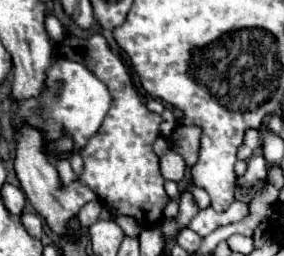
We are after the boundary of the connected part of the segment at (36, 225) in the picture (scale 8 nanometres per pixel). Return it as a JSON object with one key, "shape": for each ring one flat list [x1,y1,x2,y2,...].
{"shape":[[22,213,22,225,26,227,26,231,34,239,42,237,42,219,38,215,34,215,34,213]]}

